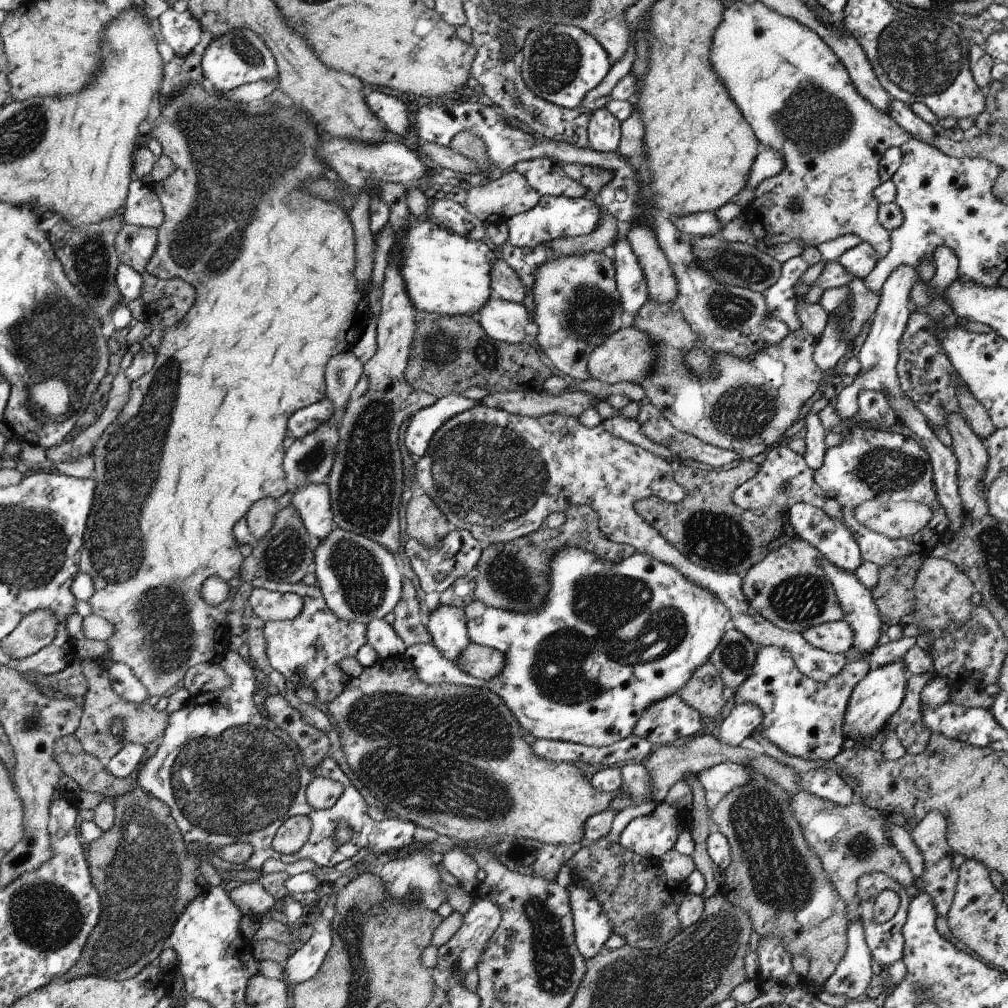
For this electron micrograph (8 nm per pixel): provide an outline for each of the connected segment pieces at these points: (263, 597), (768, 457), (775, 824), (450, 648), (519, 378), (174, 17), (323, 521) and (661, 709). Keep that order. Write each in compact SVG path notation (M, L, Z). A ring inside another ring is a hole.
M253 588L247 600L249 613L268 621L285 621L302 612L302 598L295 593L280 593Z
M772 446L759 458L760 470L733 492L734 504L744 510L758 510L766 506L782 506L789 509L794 504L808 503L823 508L829 499L823 488L814 480L814 471L806 464L803 455L792 451L788 446Z
M750 769L750 774L752 776L748 784L731 790L710 809L713 828L729 840L732 858L732 864L724 871L725 879L719 894L726 896L734 906L742 908L750 916L760 938L772 935L786 939L791 934L790 947L786 950L793 958L804 956L810 960L806 980L816 982L823 988L846 954L849 921L846 903L832 885L819 856L806 842L798 819L794 818L790 810L791 794L756 770ZM777 924L784 924L790 930L771 929L771 926Z
M440 604L437 607L433 607L434 610L424 617L425 626L438 652L450 662L458 662L464 648L471 643L464 609L448 604Z
M417 312L417 328L404 376L414 390L422 390L437 399L460 395L472 386L488 388L488 392L542 391L543 384L553 376L540 358L540 353L526 341L510 346L484 334L473 315L432 316Z
M169 7L160 14L158 20L160 32L175 56L188 56L201 40L202 26L189 10L177 12Z
M320 482L296 487L293 491L290 506L298 510L311 541L316 543L324 540L336 527L333 522L329 486L326 482Z
M670 694L664 700L654 702L636 722L632 734L640 738L650 740L656 747L659 745L672 745L680 743L694 736L702 729L702 719L704 716L689 704L686 704L679 694Z

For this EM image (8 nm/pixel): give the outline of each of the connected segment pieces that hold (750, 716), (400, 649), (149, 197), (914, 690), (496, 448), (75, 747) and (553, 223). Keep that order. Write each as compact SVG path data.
M750 702L729 705L722 723L715 728L713 735L722 744L739 747L760 724L764 724L763 712L758 706Z
M384 619L368 622L366 625L366 640L382 659L404 655L407 649L406 644L396 634L393 626Z
M135 178L123 208L126 222L140 227L160 228L165 222L165 212L160 197L150 183Z
M928 668L924 674L910 674L904 702L895 717L895 732L907 758L924 752L930 740L931 732L922 724L921 692L934 674L934 668Z
M482 401L462 414L452 416L432 436L428 450L415 464L415 486L421 492L426 492L430 500L440 508L453 529L467 529L479 543L488 546L496 543L508 543L521 536L526 536L544 526L549 514L564 513L570 506L590 506L598 515L599 527L602 534L610 542L629 544L635 552L644 552L656 558L658 562L674 566L684 578L698 584L700 588L712 592L722 604L728 608L731 616L731 626L742 632L752 644L784 648L796 662L796 668L802 674L816 680L826 682L842 672L847 664L847 654L829 653L814 648L808 644L801 633L790 632L768 622L748 604L742 590L742 576L734 573L720 573L692 564L689 558L682 556L678 549L669 543L650 523L647 523L634 508L636 500L654 496L677 503L686 496L683 486L676 482L671 464L654 456L651 452L634 446L621 438L614 438L606 432L603 423L595 428L580 424L577 418L566 418L560 414L545 414L539 417L512 414L496 407L488 407Z
M74 733L56 740L54 760L68 778L76 780L81 790L98 792L104 799L112 800L137 789L134 781L112 776L105 762L87 753Z
M544 196L532 210L517 214L507 220L509 237L507 245L520 248L534 248L535 246L552 242L560 237L586 236L590 234L602 216L602 209L597 200L586 196L568 198L566 196Z

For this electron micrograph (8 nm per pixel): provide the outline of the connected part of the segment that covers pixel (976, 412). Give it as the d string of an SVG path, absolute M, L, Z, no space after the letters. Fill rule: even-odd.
M966 384L956 388L960 412L972 430L984 441L994 430L994 424L986 409L974 398Z

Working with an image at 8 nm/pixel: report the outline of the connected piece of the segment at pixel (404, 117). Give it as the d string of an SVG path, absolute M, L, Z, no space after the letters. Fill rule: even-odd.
M378 90L365 94L366 104L370 110L381 120L384 127L394 132L396 136L408 137L413 133L408 120L408 108L400 98L390 96Z

